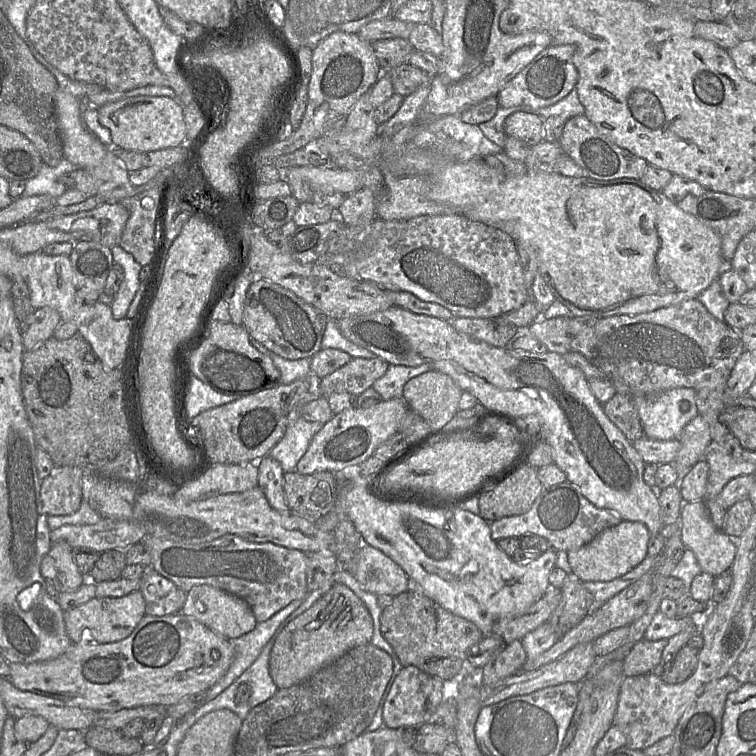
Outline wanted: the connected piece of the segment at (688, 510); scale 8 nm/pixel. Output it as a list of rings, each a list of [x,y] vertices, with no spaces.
[[[704,501],[683,503],[680,522],[682,542],[685,548],[690,549],[695,554],[702,572],[716,577],[725,571],[730,571],[736,554],[735,539],[714,525]]]

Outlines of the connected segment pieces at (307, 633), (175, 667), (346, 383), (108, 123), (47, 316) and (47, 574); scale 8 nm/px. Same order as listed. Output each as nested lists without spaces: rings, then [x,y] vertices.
[[[335,584],[281,631],[270,655],[271,677],[278,689],[290,688],[332,664],[350,650],[370,643],[372,636],[373,619],[365,604],[346,585]]]
[[[181,613],[161,617],[145,615],[135,627],[133,632],[127,638],[119,642],[107,644],[98,644],[90,642],[71,643],[68,649],[62,655],[52,660],[26,664],[10,663],[10,672],[8,679],[16,688],[20,690],[29,691],[50,698],[54,698],[64,702],[66,705],[69,706],[75,706],[83,709],[91,709],[97,712],[118,711],[121,709],[129,709],[149,705],[162,705],[164,707],[169,707],[178,704],[190,695],[209,690],[226,674],[233,662],[233,659],[234,650],[231,645],[231,641],[218,635],[217,633],[215,633],[202,623],[198,622],[194,618],[187,617]]]
[[[352,358],[347,364],[319,380],[324,397],[347,392],[359,396],[381,378],[390,364],[382,358]]]
[[[137,96],[107,103],[97,109],[99,123],[106,127],[113,142],[112,149],[151,152],[179,147],[186,143],[183,106],[168,97]]]
[[[51,307],[35,310],[22,325],[22,342],[25,351],[31,351],[52,338],[55,329],[61,323],[57,310]]]
[[[65,541],[54,542],[41,562],[42,577],[59,593],[76,591],[86,582],[87,577],[78,569],[72,550]]]

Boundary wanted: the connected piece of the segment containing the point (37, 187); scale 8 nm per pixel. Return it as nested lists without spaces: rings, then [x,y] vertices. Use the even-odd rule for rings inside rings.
[[[65,158],[55,167],[43,163],[39,173],[26,181],[26,187],[21,197],[49,195],[54,199],[58,198],[67,190],[64,184],[60,182],[60,178],[76,169],[81,168]]]

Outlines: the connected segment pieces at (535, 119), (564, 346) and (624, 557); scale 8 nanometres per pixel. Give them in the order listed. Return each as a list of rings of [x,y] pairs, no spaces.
[[[518,111],[506,118],[504,131],[506,136],[534,146],[543,141],[543,120],[536,114]]]
[[[569,317],[546,319],[542,322],[532,322],[530,333],[546,345],[548,351],[561,356],[571,351],[572,336],[568,334]]]
[[[623,520],[618,525],[603,530],[589,544],[568,552],[572,573],[582,582],[604,582],[620,578],[648,555],[647,544],[650,535],[644,523]]]

